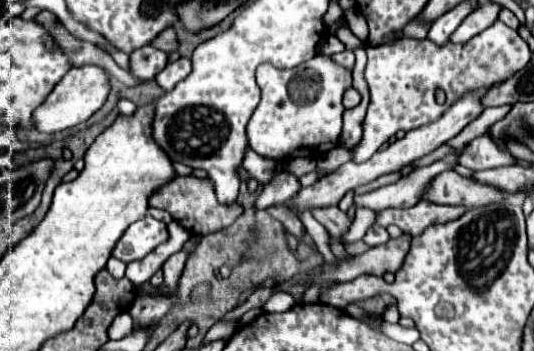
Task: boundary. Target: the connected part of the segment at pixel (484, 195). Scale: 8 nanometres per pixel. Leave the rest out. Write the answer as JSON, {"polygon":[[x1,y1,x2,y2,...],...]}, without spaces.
{"polygon":[[453,170,441,172,431,182,431,188,427,188,427,192,421,196,421,200,433,204,463,204,467,206,467,211,477,206,501,202,503,198,507,198,507,194,503,194,501,190,487,184,479,184,471,178,463,178]]}

